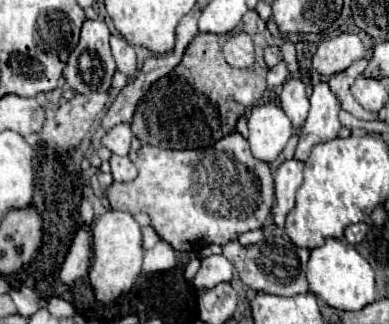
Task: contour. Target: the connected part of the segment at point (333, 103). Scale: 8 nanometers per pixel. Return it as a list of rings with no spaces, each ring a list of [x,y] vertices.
[[[320,81],[314,85],[310,95],[310,113],[306,117],[304,127],[300,129],[300,143],[296,149],[296,159],[306,161],[312,147],[322,141],[330,141],[340,131],[340,101],[330,91],[330,85],[326,81]]]

